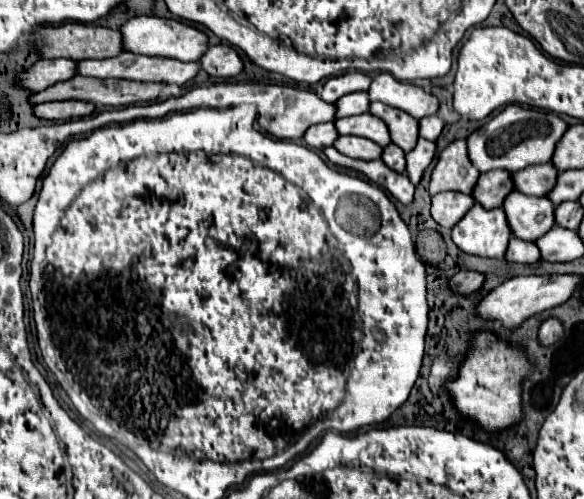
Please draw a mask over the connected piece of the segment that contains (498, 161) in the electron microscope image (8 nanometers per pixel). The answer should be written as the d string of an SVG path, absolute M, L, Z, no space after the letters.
M506 106L500 114L490 118L490 122L468 136L468 158L480 172L516 172L532 164L546 164L550 162L550 154L566 128L566 122L562 122L558 114L550 114L546 110L526 110L524 106Z

